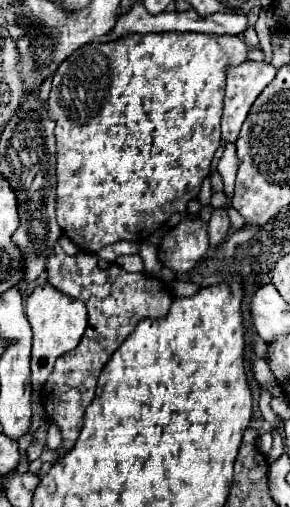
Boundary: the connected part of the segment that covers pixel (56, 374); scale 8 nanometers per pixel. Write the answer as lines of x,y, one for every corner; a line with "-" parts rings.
56,244
54,252
50,254
46,268
48,268
48,282
54,288
58,288
64,294
70,294
70,298
82,300
88,308
88,328
78,348
56,360
56,366
46,380
42,394
48,418
60,426
60,432
64,436
64,444
56,456
60,458
74,446
80,434
82,416
94,398
102,366
116,352
116,348
128,338
128,334
136,328
136,324
142,318
162,318
164,314
168,314
168,308
172,304
172,294
168,286
154,276
130,274
116,262
110,264
108,268
98,268
96,254
78,252
76,256
68,256
60,248
60,244

